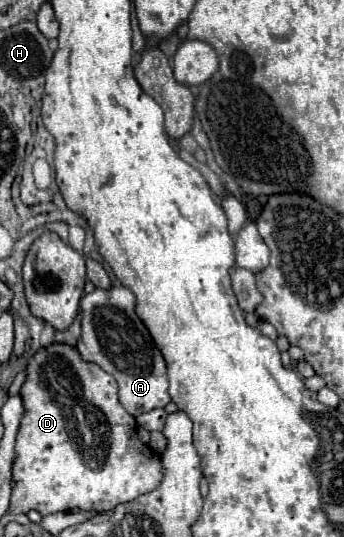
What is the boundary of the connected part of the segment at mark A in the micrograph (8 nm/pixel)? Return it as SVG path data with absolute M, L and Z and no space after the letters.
M123 287L95 289L81 299L81 337L77 349L85 361L97 363L103 371L115 377L119 385L119 401L133 417L157 407L165 407L171 399L167 393L167 369L161 351L157 349L147 327L135 313L135 295Z

